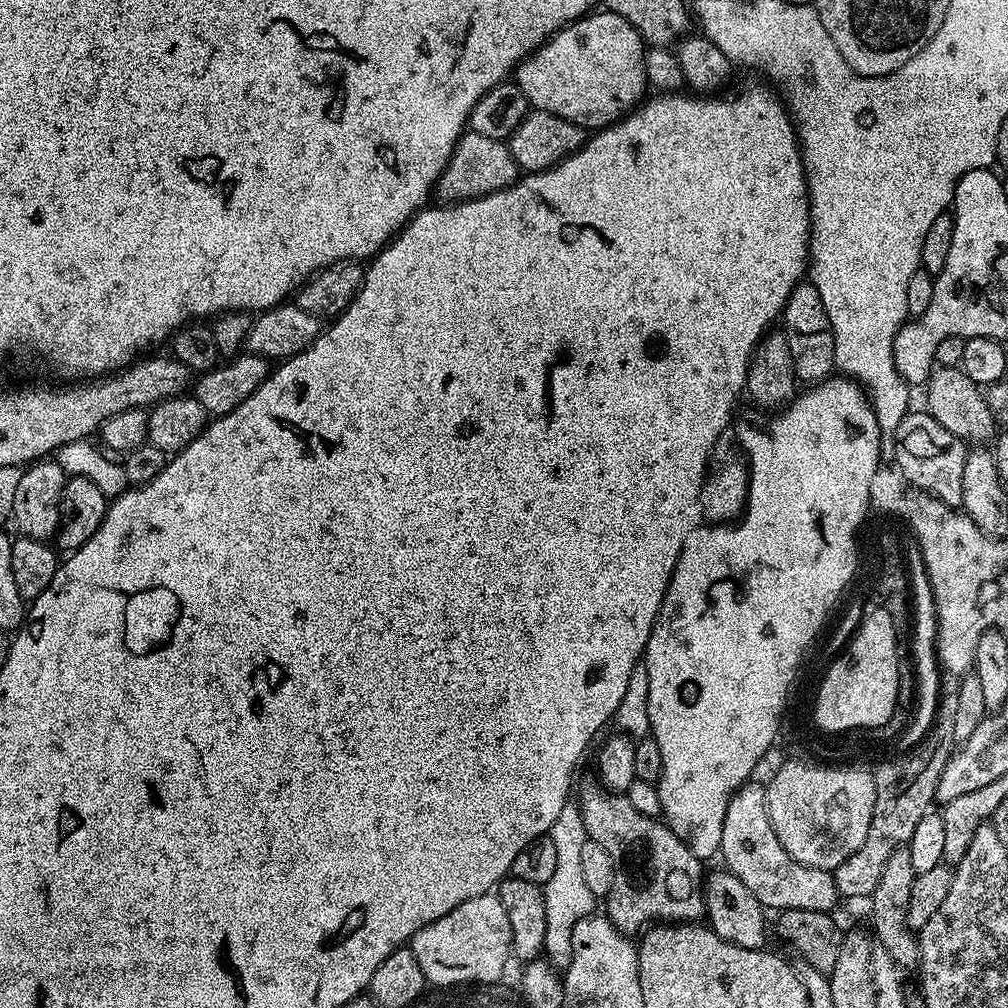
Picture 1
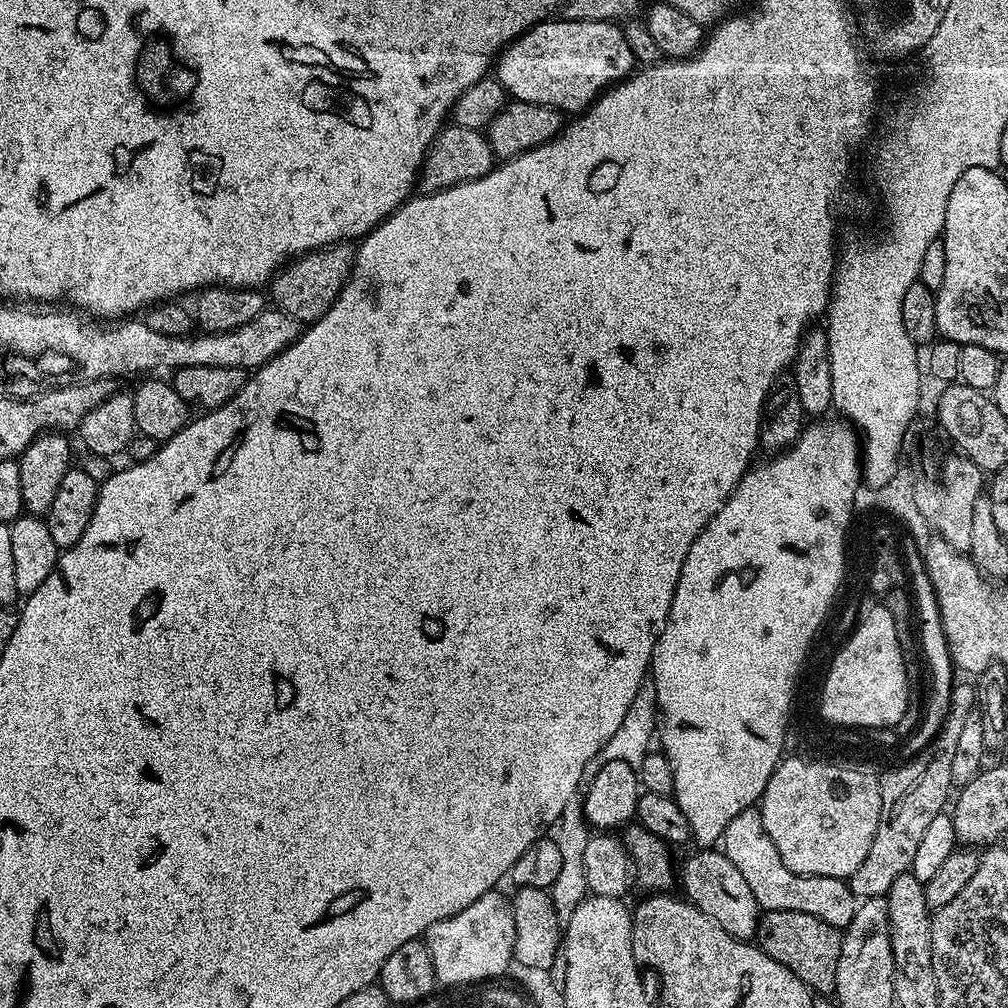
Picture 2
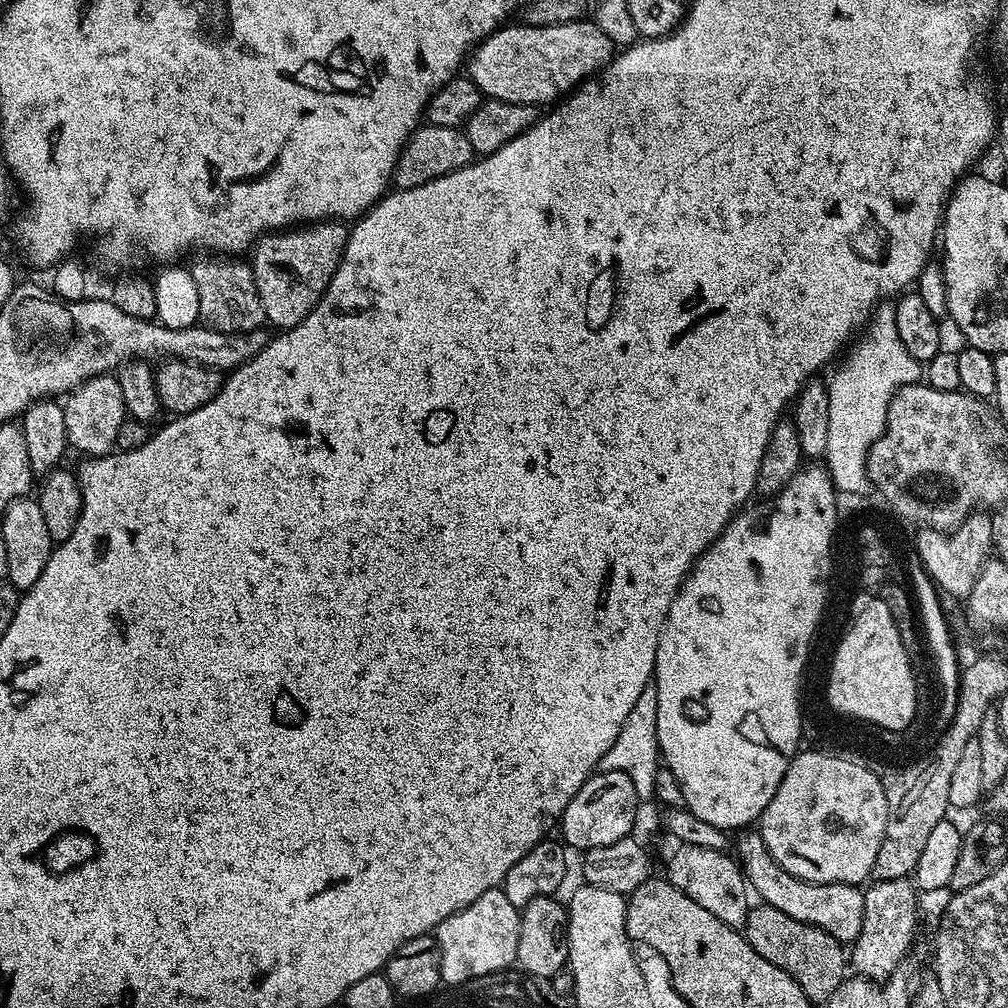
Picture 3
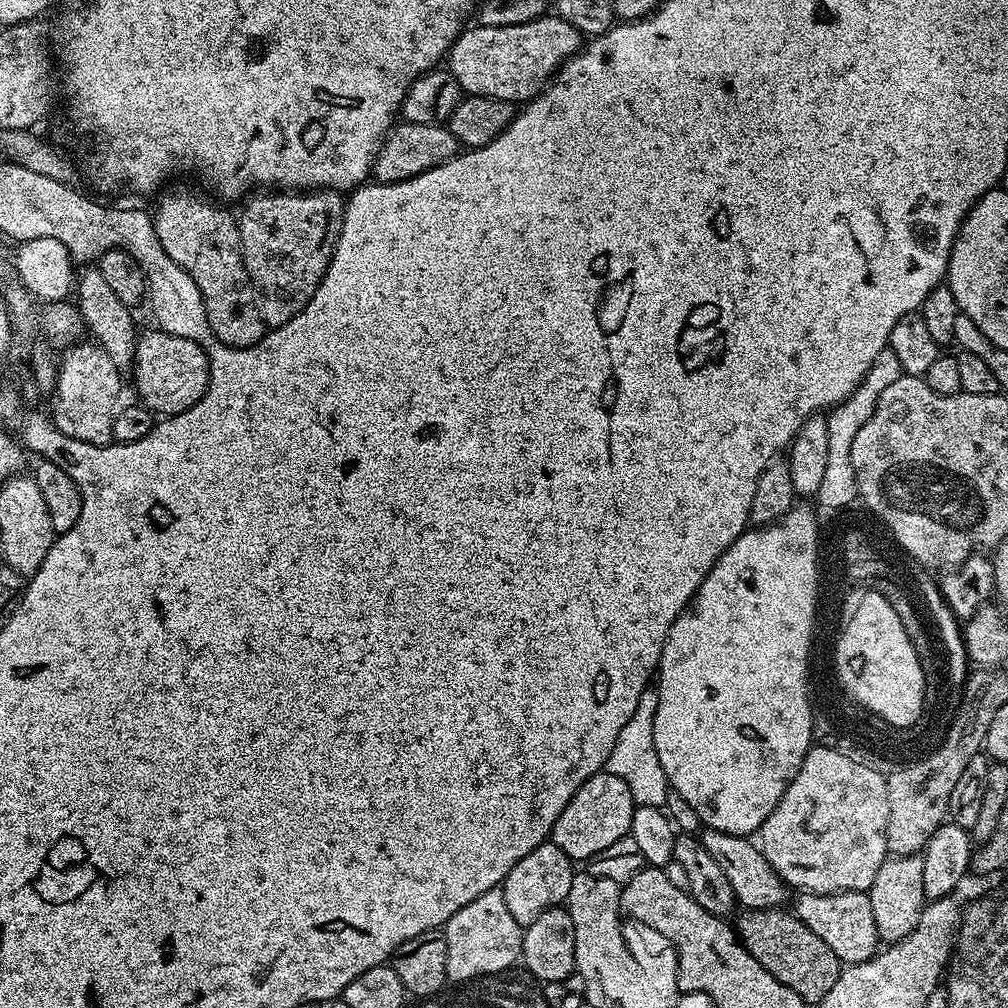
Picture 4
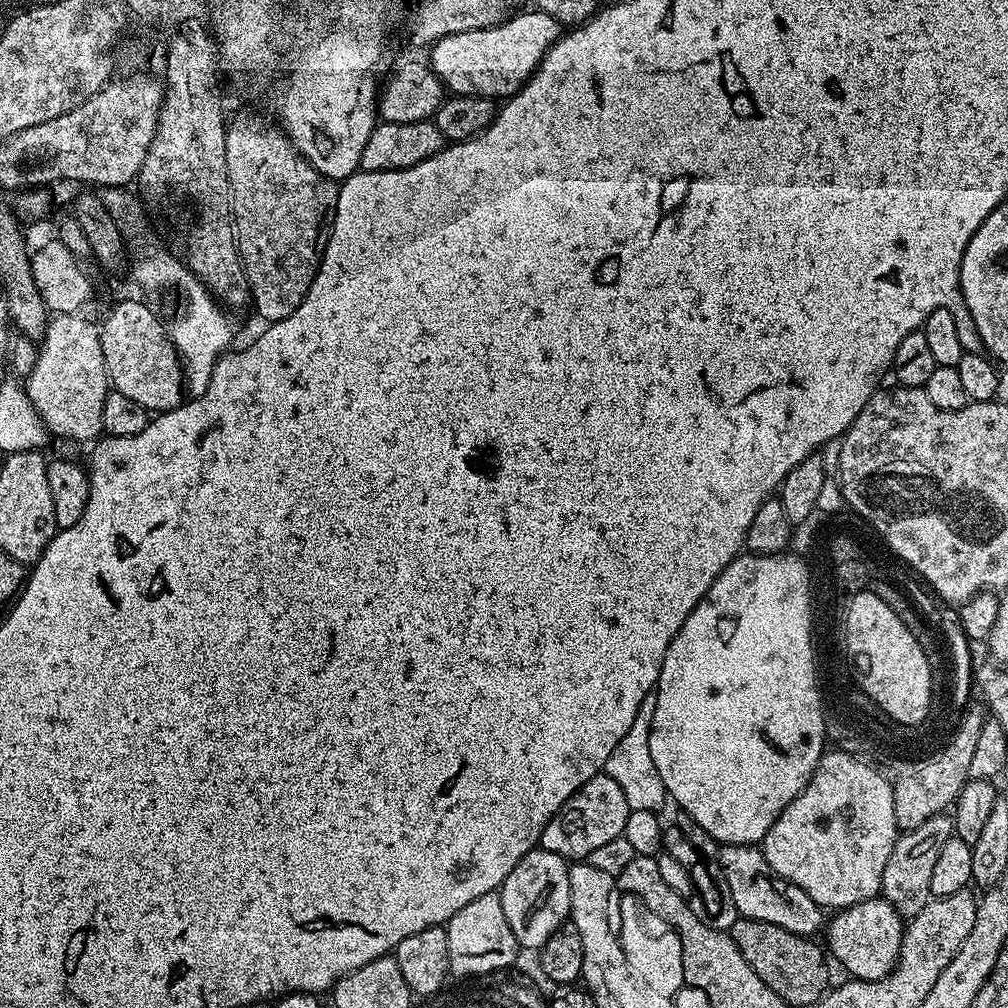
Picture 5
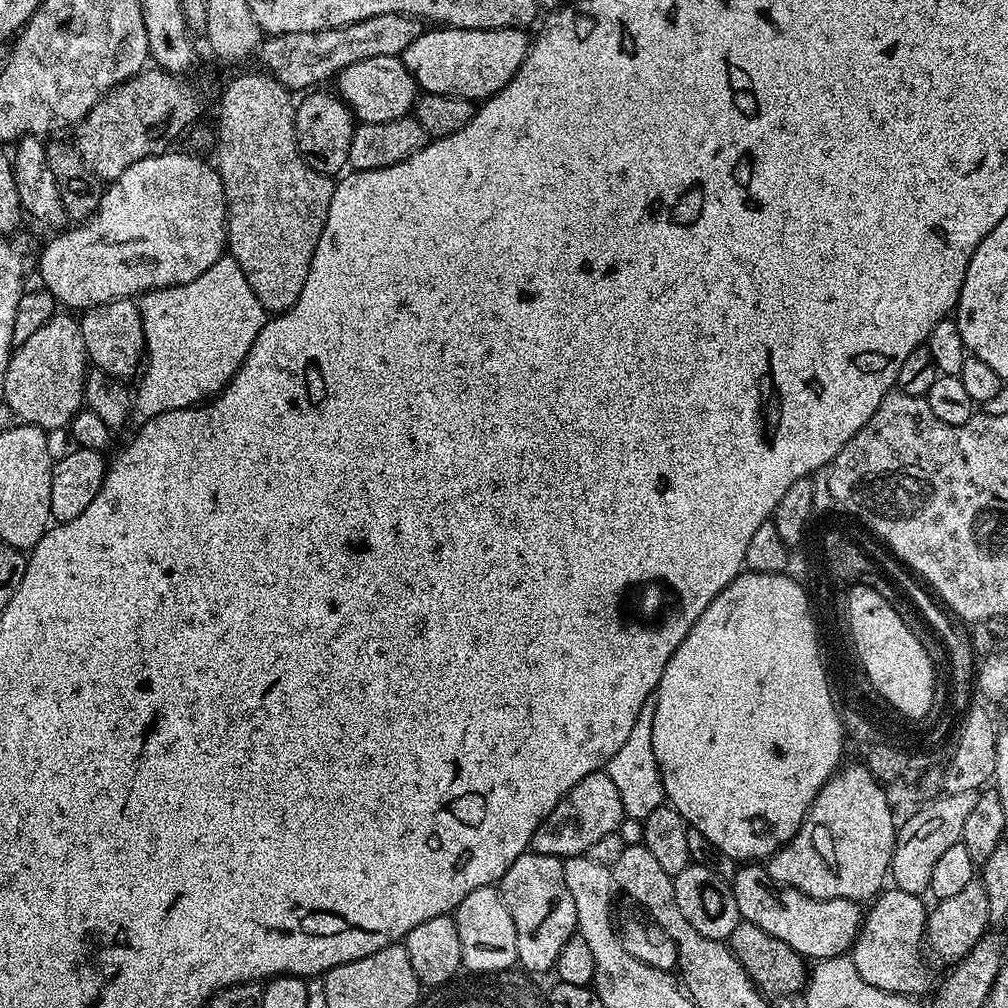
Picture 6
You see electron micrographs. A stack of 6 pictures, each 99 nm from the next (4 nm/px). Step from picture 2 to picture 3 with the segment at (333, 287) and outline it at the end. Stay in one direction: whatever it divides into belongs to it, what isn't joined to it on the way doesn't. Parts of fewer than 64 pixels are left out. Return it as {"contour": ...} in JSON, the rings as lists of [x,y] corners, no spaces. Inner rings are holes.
{"contour":[[[318,220],[265,234],[256,241],[250,252],[250,263],[264,319],[269,325],[272,323],[276,330],[293,328],[318,306],[342,262],[349,231],[347,223]]]}

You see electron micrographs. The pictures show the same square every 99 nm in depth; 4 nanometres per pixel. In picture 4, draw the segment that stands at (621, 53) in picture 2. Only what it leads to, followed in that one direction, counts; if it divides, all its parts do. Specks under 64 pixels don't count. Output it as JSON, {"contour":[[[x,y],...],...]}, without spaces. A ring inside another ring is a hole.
{"contour":[[[555,14],[540,16],[534,22],[522,22],[518,26],[475,27],[461,32],[446,57],[447,71],[458,82],[461,93],[469,96],[527,102],[538,95],[560,65],[582,47],[582,33]]]}

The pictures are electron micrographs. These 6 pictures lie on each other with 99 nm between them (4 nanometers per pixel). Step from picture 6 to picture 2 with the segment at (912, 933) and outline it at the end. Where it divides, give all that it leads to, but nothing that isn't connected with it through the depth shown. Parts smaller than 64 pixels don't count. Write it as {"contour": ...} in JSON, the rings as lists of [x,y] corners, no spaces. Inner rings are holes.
{"contour":[[[753,806],[742,810],[730,826],[726,826],[722,837],[722,851],[734,867],[746,878],[758,906],[764,912],[778,910],[794,910],[802,914],[814,914],[814,918],[822,918],[830,926],[845,929],[854,918],[858,898],[848,889],[847,883],[829,876],[807,876],[794,874],[786,862],[782,862],[782,854],[778,854],[778,846],[774,846],[770,834],[766,834],[766,826],[762,826],[759,807]]]}

